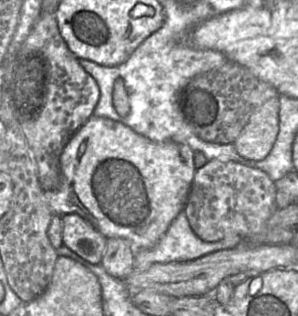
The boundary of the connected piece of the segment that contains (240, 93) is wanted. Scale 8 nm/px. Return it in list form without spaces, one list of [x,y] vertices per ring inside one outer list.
[[[227,60],[222,66],[198,74],[183,87],[179,96],[181,115],[203,141],[234,143],[252,114],[272,97],[280,96],[269,83],[258,79],[246,67]]]

